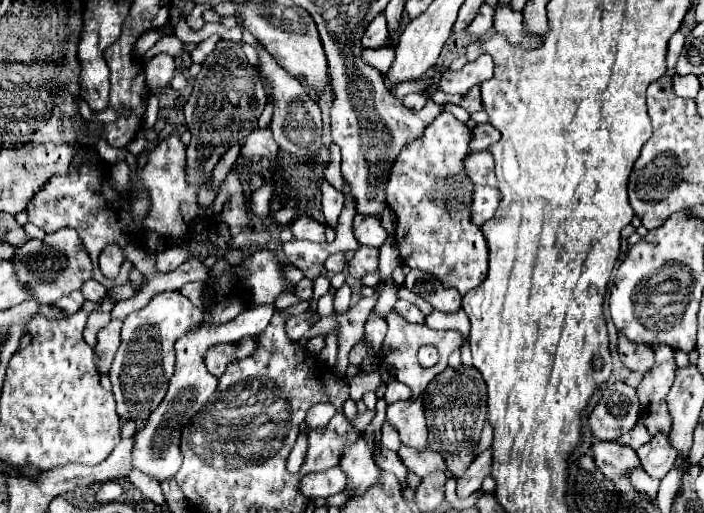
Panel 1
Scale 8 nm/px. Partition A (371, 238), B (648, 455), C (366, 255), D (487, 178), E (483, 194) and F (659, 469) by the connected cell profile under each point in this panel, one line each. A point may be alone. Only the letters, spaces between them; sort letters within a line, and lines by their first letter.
A
B F
C
D
E

